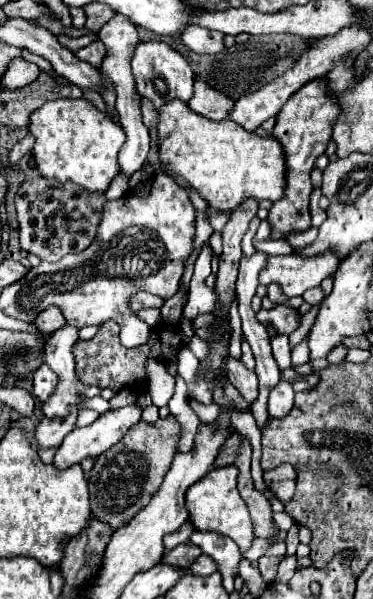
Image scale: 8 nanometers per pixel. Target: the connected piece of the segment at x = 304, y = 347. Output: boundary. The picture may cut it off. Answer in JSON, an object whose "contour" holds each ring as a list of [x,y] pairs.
{"contour":[[[307,337],[297,345],[291,352],[291,361],[292,361],[292,368],[296,366],[305,364],[309,362],[309,348],[307,344]]]}

